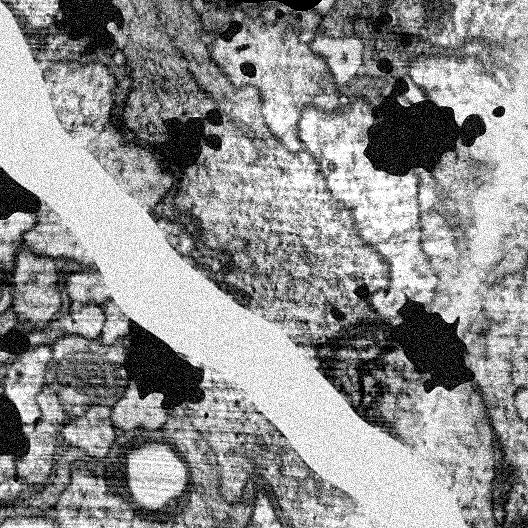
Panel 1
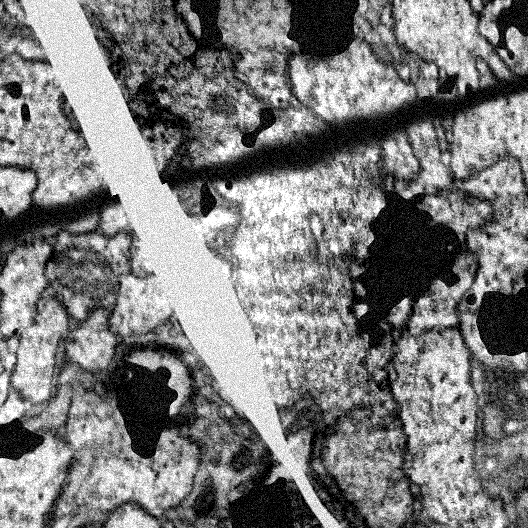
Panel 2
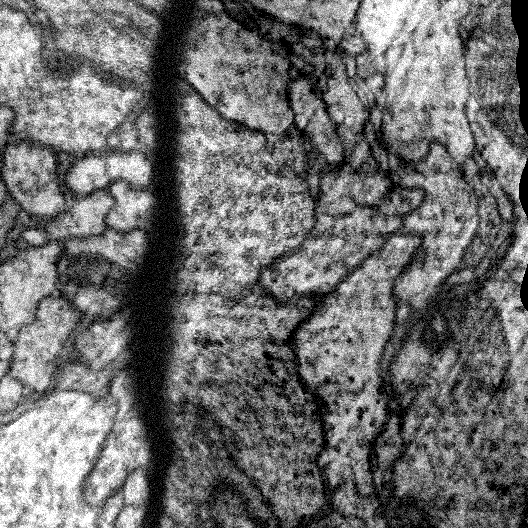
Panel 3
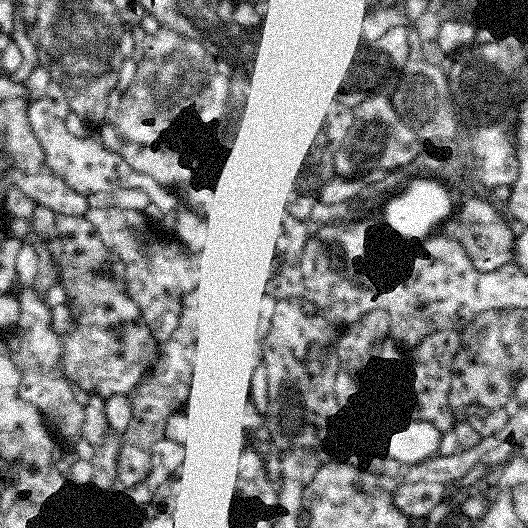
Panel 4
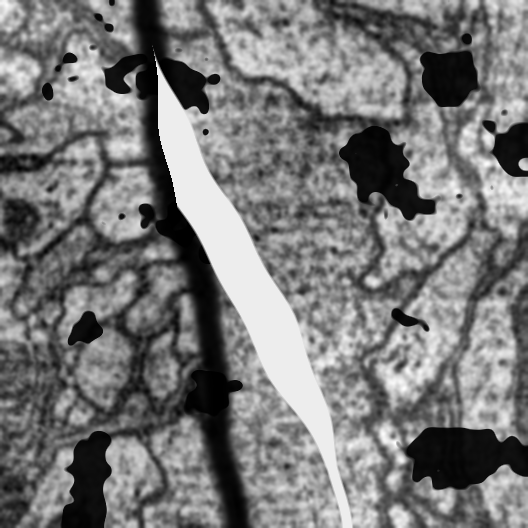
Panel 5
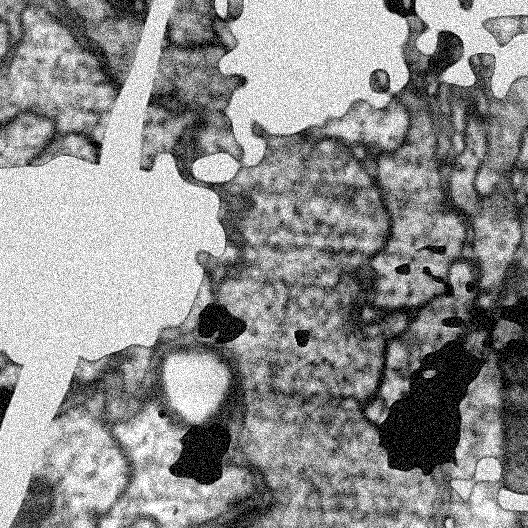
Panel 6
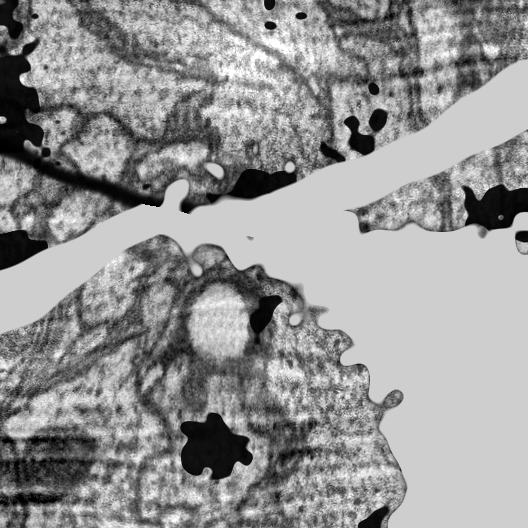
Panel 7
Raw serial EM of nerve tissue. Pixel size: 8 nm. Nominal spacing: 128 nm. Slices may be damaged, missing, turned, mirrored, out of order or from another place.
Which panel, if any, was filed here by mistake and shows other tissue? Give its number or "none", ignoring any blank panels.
4

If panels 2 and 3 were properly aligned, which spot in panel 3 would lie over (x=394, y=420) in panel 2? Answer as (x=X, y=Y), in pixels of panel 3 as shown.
(x=305, y=401)

